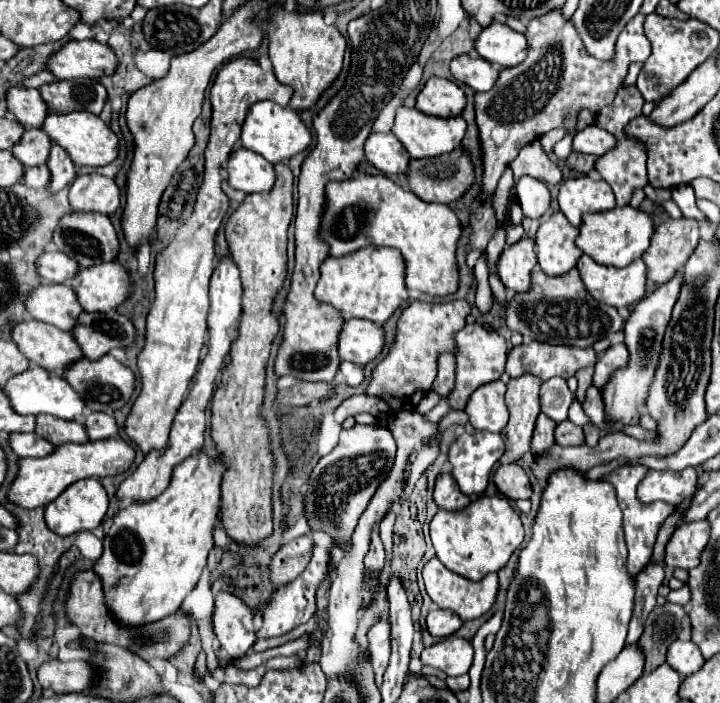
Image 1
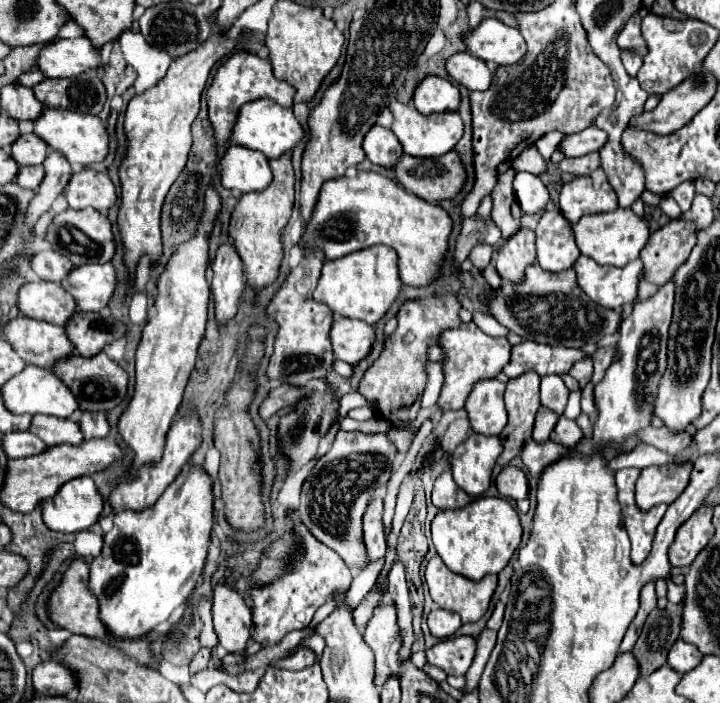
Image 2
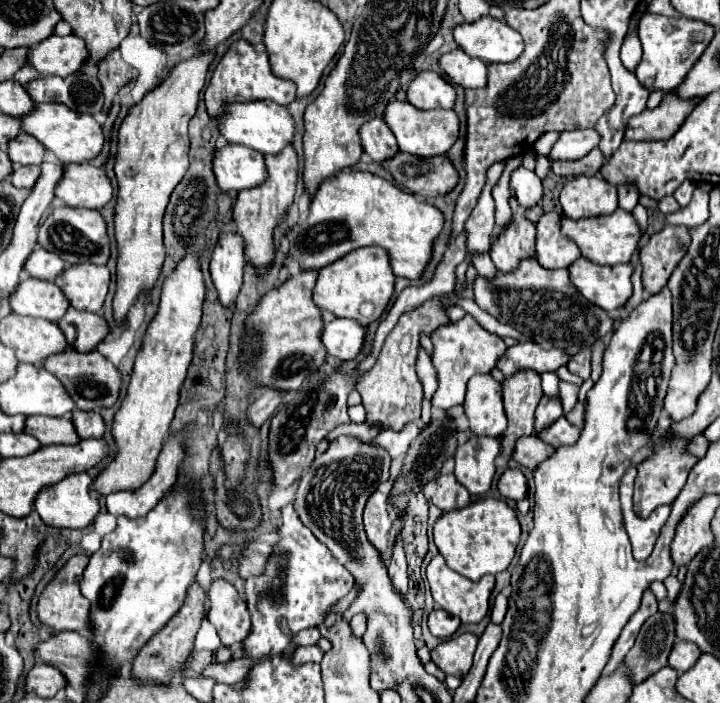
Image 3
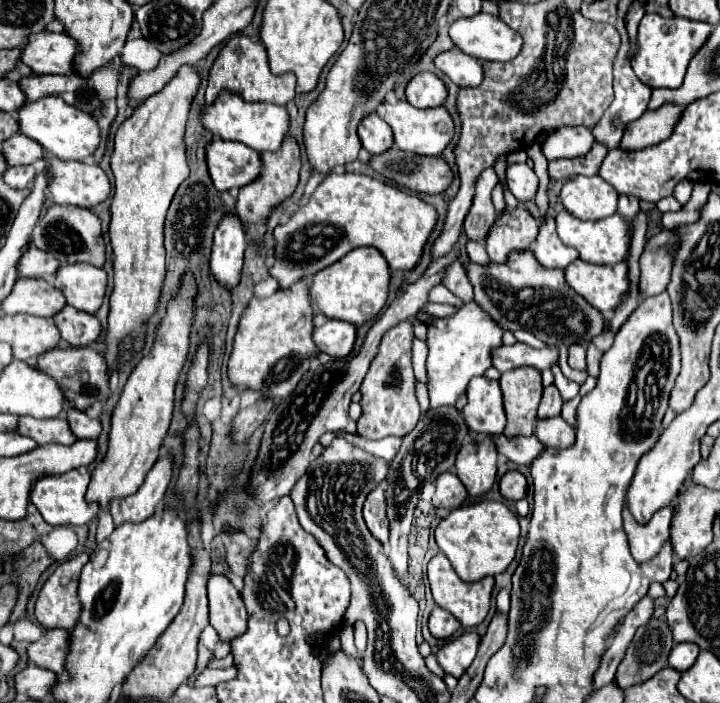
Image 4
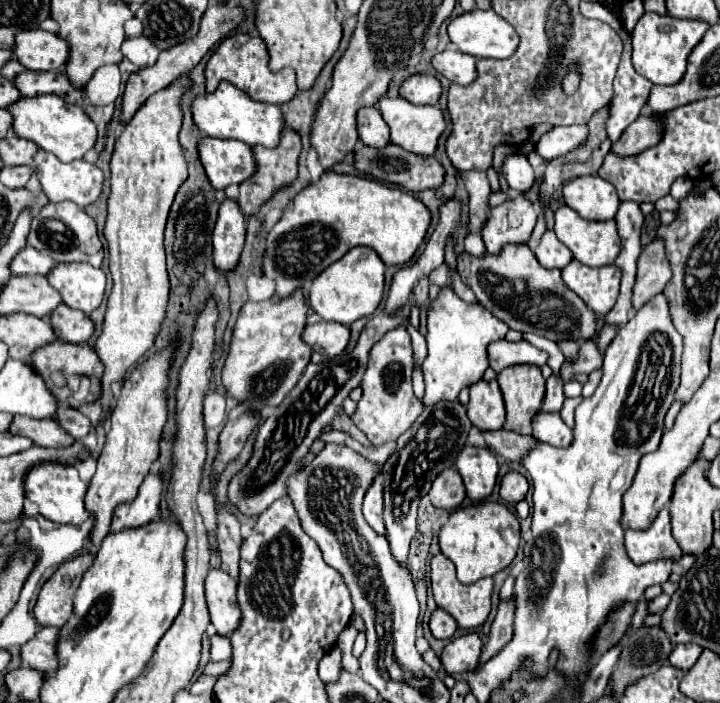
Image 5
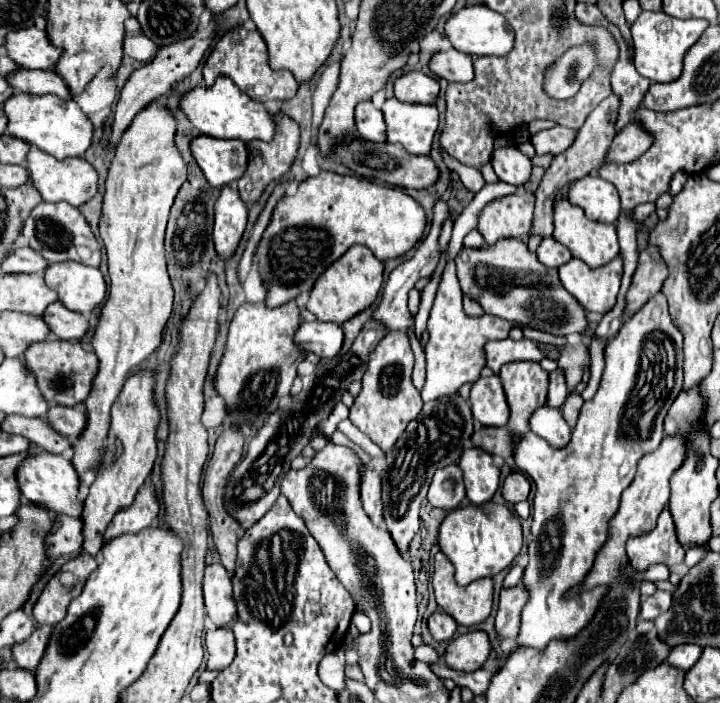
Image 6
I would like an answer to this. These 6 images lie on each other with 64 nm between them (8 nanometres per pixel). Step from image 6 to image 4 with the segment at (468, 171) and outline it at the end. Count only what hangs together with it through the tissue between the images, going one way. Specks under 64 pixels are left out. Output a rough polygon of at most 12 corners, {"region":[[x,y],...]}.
{"region":[[494,166],[476,184],[476,196],[464,222],[468,240],[484,242],[496,222],[492,188]]}

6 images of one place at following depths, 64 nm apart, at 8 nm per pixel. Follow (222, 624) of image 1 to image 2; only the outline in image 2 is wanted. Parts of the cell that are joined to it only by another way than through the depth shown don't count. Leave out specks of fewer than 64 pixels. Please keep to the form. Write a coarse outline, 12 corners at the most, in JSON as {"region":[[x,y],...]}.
{"region":[[216,586],[212,616],[220,644],[242,654],[254,626],[244,598]]}

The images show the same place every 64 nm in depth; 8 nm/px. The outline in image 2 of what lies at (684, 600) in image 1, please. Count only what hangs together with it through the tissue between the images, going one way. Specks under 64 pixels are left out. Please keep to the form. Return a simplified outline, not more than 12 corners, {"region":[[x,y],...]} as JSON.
{"region":[[668,580],[668,600],[682,604],[684,586]]}

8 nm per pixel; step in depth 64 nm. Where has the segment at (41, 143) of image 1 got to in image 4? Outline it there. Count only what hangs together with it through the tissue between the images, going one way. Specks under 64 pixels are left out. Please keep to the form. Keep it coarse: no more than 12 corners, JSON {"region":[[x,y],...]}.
{"region":[[14,134],[2,144],[10,166],[42,158],[36,140]]}

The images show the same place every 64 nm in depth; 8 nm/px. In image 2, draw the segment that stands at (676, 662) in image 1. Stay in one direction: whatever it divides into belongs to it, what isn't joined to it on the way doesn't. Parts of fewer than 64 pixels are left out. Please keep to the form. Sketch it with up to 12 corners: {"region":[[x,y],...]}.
{"region":[[676,640],[668,652],[668,664],[686,674],[702,662],[694,644]]}

